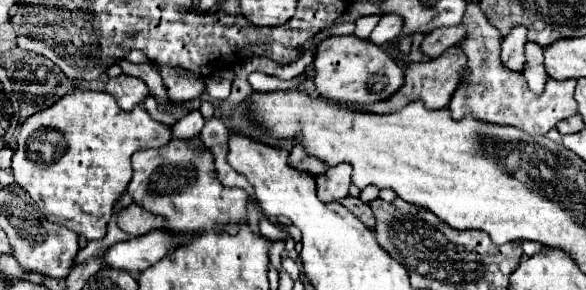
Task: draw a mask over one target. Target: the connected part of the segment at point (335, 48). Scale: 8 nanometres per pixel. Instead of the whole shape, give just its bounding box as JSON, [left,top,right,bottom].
[314,36,404,104]

